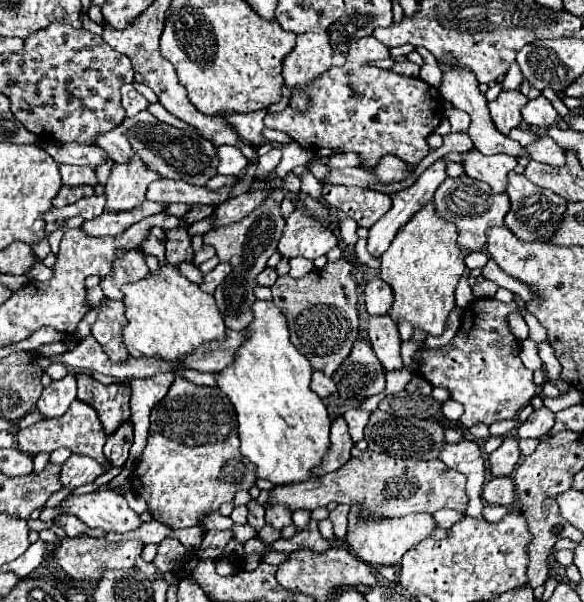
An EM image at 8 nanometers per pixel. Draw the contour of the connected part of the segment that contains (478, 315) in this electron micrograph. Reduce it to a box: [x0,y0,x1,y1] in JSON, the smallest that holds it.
[412,298,536,428]

